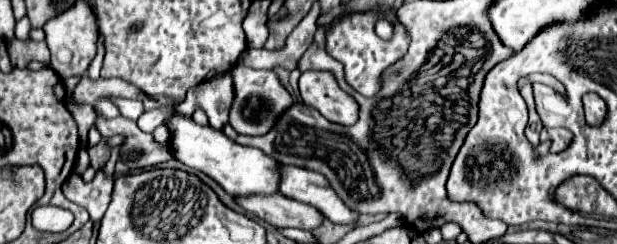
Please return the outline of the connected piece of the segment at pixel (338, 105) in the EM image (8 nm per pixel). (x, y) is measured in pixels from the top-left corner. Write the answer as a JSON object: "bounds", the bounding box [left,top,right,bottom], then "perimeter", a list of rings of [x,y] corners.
{"bounds":[299,72,359,126],"perimeter":[[[303,72],[299,78],[299,90],[303,102],[331,122],[350,126],[359,118],[359,106],[353,97],[337,86],[331,72]]]}

